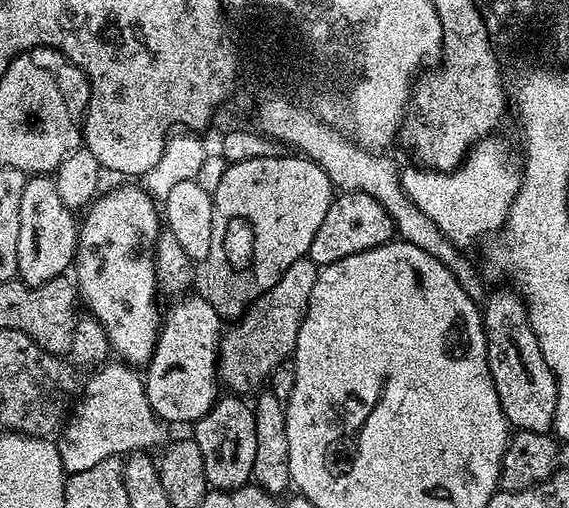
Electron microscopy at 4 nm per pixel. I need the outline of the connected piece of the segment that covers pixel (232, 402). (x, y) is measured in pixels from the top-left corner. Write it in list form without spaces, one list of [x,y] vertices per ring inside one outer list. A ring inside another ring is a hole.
[[[236,394],[221,395],[204,415],[192,426],[192,439],[204,456],[207,485],[217,491],[243,488],[253,475],[252,463],[256,458],[256,422],[253,407]]]

